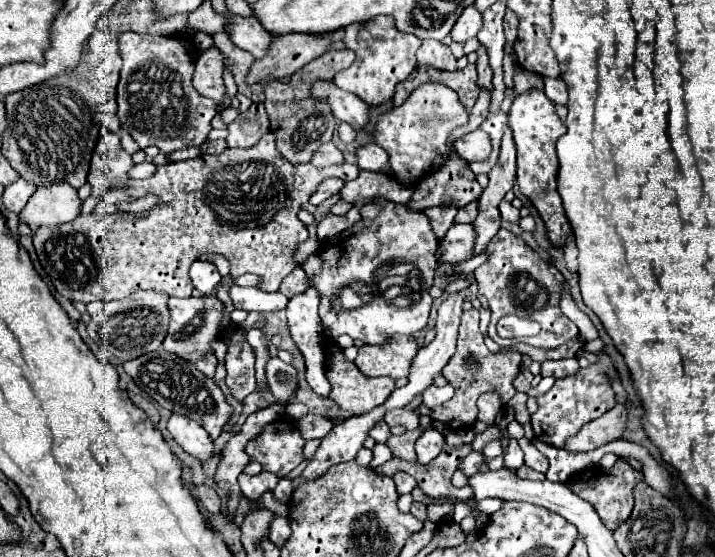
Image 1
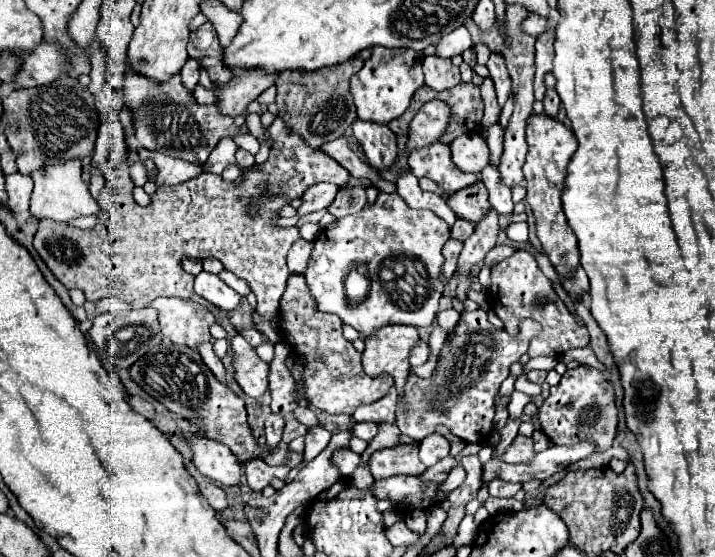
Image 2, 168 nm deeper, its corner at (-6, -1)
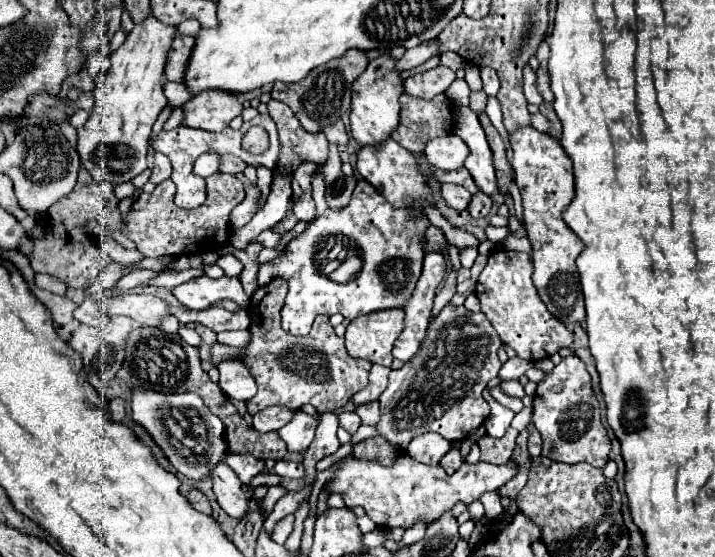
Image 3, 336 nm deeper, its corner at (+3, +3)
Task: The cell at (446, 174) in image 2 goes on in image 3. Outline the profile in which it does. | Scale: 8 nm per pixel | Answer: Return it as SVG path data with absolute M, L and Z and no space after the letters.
M462 166L462 168L458 168L458 170L452 170L452 172L446 172L446 170L438 170L438 168L430 168L432 170L432 174L440 180L440 182L450 182L450 184L460 184L460 186L464 186L468 192L472 192L472 194L478 194L478 186L474 184L474 180L472 180L472 176L470 176L470 172Z

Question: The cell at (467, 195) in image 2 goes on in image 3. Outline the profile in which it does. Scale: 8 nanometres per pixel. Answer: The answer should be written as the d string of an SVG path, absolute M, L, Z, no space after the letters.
M478 192L478 194L472 196L472 202L470 202L470 206L468 206L470 216L474 216L474 218L484 218L484 216L490 214L490 210L492 210L492 198L490 198L488 194Z

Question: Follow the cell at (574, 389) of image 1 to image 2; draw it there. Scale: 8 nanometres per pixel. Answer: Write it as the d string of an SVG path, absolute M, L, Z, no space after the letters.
M577 366L567 370L557 386L551 388L551 394L541 404L537 418L541 422L543 434L551 440L551 444L575 444L579 440L597 442L599 450L607 450L617 432L617 406L615 406L615 390L605 380L605 376L591 366Z

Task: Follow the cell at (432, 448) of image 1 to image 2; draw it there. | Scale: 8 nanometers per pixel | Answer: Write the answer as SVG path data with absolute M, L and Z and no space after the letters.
M431 434L419 442L419 458L427 468L445 456L449 456L449 440L445 436Z

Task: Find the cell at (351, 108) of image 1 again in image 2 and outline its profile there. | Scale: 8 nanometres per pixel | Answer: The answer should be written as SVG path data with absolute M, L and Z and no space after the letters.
M357 118L353 122L353 136L361 142L363 152L371 166L389 168L397 156L397 138L389 126L379 126L377 122L367 122Z

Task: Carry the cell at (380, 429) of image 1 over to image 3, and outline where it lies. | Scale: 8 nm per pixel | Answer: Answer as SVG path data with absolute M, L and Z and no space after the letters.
M342 412L342 414L338 416L338 420L340 420L340 426L342 426L344 430L348 430L350 434L354 434L354 432L358 430L358 426L362 424L356 412Z

